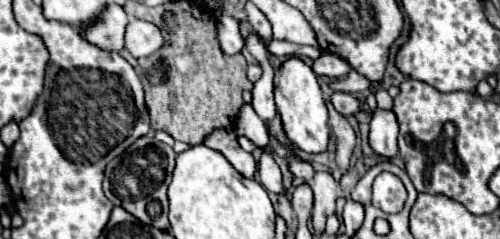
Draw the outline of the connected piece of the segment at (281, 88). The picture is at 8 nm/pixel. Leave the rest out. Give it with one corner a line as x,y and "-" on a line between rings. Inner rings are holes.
297,56
287,58
275,72
275,104
283,118
285,136
305,152
323,152
329,142
327,106
313,68

